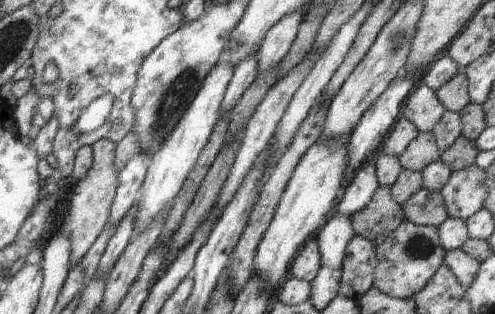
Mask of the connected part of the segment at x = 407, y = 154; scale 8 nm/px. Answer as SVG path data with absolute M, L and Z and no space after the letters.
M420 132L415 140L398 156L403 169L422 170L441 159L441 153L432 132Z

